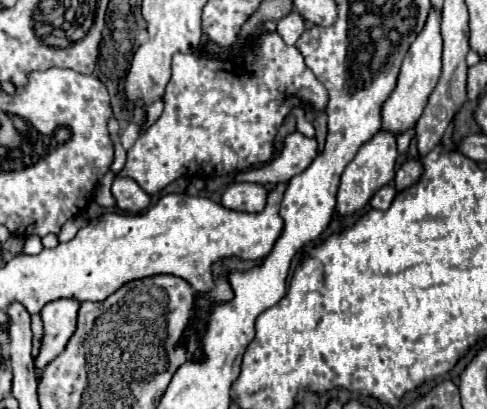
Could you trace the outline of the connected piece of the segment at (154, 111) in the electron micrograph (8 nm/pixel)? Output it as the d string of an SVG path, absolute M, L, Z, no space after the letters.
M162 98L160 100L156 100L154 104L150 104L148 108L146 108L146 112L148 112L148 116L146 116L146 122L142 124L142 128L140 128L140 134L144 134L144 130L152 124L152 122L156 122L158 118L160 118L160 112L162 112L162 108L164 108L164 102L162 102Z

